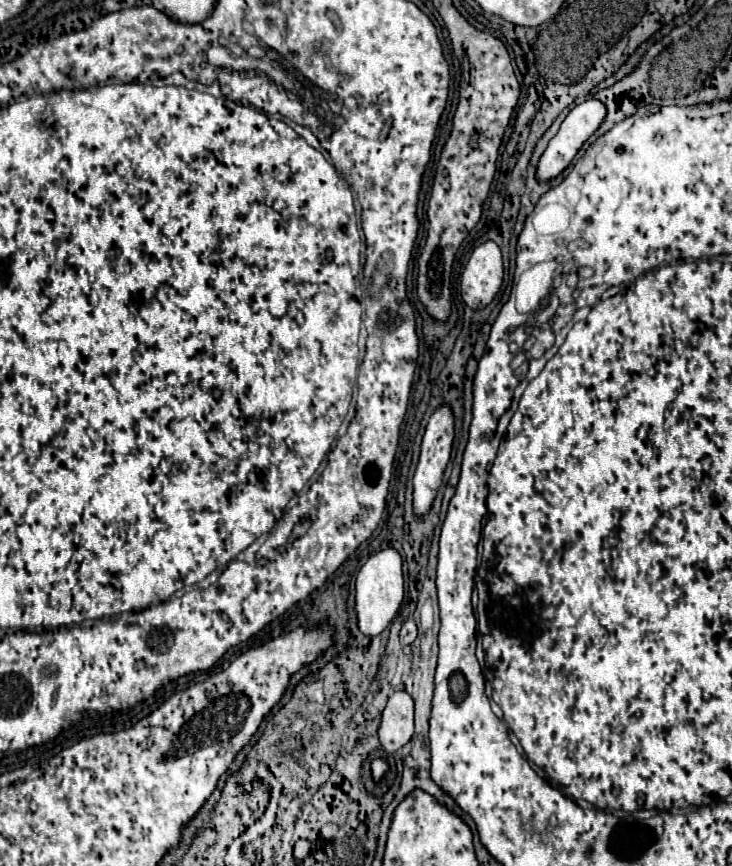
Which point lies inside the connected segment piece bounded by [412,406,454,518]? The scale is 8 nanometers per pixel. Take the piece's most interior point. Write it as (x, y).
(437, 443)

